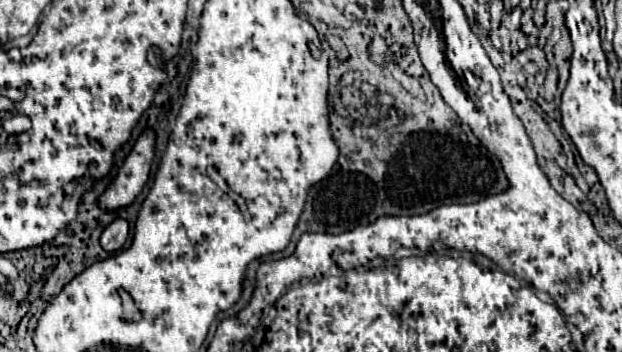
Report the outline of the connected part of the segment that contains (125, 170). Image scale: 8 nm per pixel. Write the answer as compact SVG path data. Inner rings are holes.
M145 130L141 138L135 142L131 154L125 158L125 164L119 170L117 178L101 196L99 202L103 208L117 210L129 206L135 200L135 196L143 190L153 162L153 144L155 144L155 134L151 130Z

